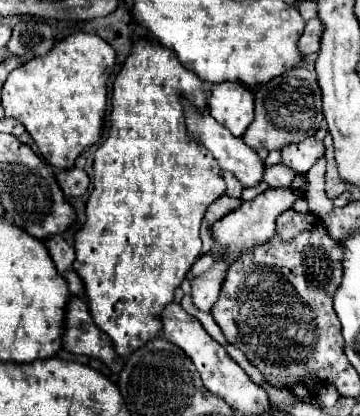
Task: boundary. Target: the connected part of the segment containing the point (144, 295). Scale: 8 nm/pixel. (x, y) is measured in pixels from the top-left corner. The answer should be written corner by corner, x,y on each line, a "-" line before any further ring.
137,40
133,46
133,52
129,54
129,58
123,64
123,70
117,74
115,78
115,86
113,86
113,110
111,110
111,132
109,138
97,148
95,152
95,162
93,162
93,192
87,200
87,210
85,210
85,224
75,232
75,252
77,258
73,262
75,272
79,274
79,278
83,280
85,286
85,296
89,300
89,312
93,322
105,330
105,334
111,338
113,348
119,356
127,356
139,348
143,348
151,338
159,336
163,330
163,322
161,322
161,314
163,308
173,302
173,292
177,286
181,286
181,282
185,280
191,264
195,262
195,258
201,254
201,238
199,238
199,226
203,220
203,214
207,210
207,206
225,194
225,182
221,178
221,168
215,162
215,158
203,148
199,146
189,134
187,134
187,126
185,126
185,118
183,118
183,106
179,102
179,96
185,94
199,110
203,110
208,105
208,95
203,92
199,78
195,78
195,74
191,74
187,68
181,66
181,62
175,58
175,54
171,54
171,50
167,50
161,44
153,44
149,40

